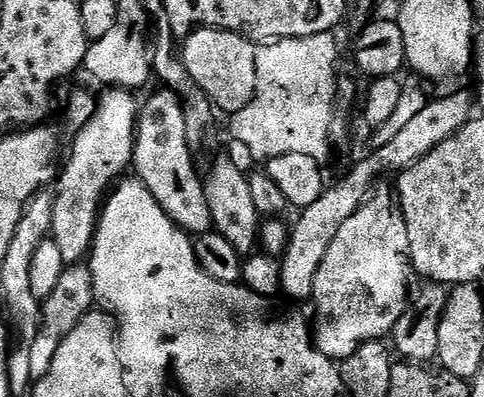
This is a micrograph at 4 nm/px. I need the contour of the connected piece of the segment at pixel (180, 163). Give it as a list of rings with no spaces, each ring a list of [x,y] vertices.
[[[159,90],[148,101],[143,101],[142,111],[139,113],[139,120],[136,123],[136,145],[133,148],[133,158],[131,167],[136,170],[134,172],[135,179],[141,180],[146,186],[146,190],[150,190],[150,194],[154,194],[154,202],[158,202],[158,206],[162,206],[162,210],[166,210],[166,214],[173,222],[179,226],[183,232],[187,232],[189,236],[195,238],[206,234],[207,232],[213,231],[212,219],[210,218],[210,206],[206,202],[206,190],[204,189],[205,181],[202,179],[202,172],[196,169],[197,157],[190,150],[190,142],[186,138],[186,114],[182,112],[182,106],[180,100],[172,92],[167,90]]]

